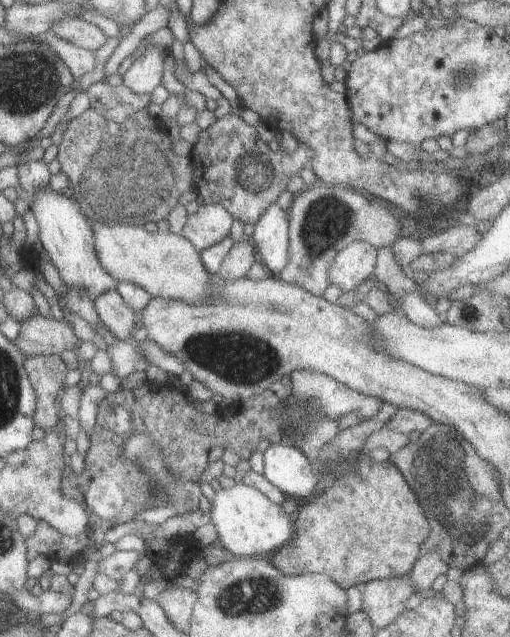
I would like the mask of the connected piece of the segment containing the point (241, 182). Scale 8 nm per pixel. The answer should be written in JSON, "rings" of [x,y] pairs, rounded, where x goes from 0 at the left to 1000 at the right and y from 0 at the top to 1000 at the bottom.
{"rings":[[[443,179],[422,185],[420,193],[406,201],[394,203],[386,210],[386,221],[375,229],[369,245],[376,259],[378,300],[402,320],[433,320],[457,345],[498,352],[516,331],[561,297],[563,283],[604,256],[610,242],[610,235],[594,226],[584,226],[582,234],[569,242],[547,234],[535,239],[506,214],[500,199],[480,195],[463,179]]]}

